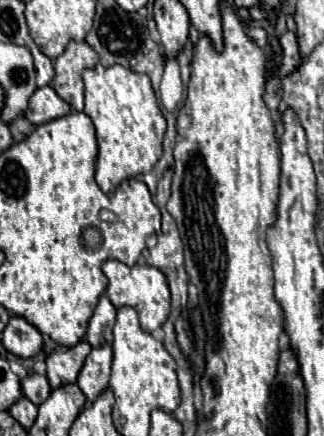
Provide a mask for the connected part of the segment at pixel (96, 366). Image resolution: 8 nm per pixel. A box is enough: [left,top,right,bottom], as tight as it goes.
[77,344,111,402]

